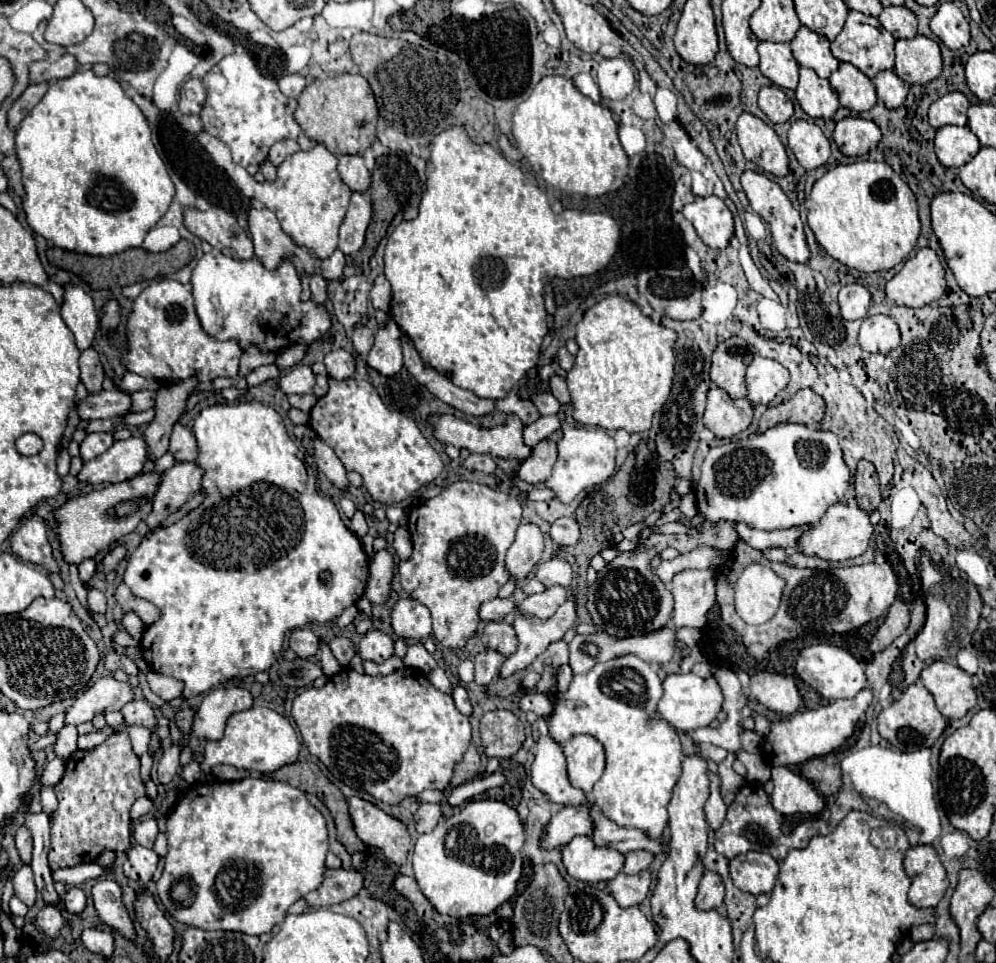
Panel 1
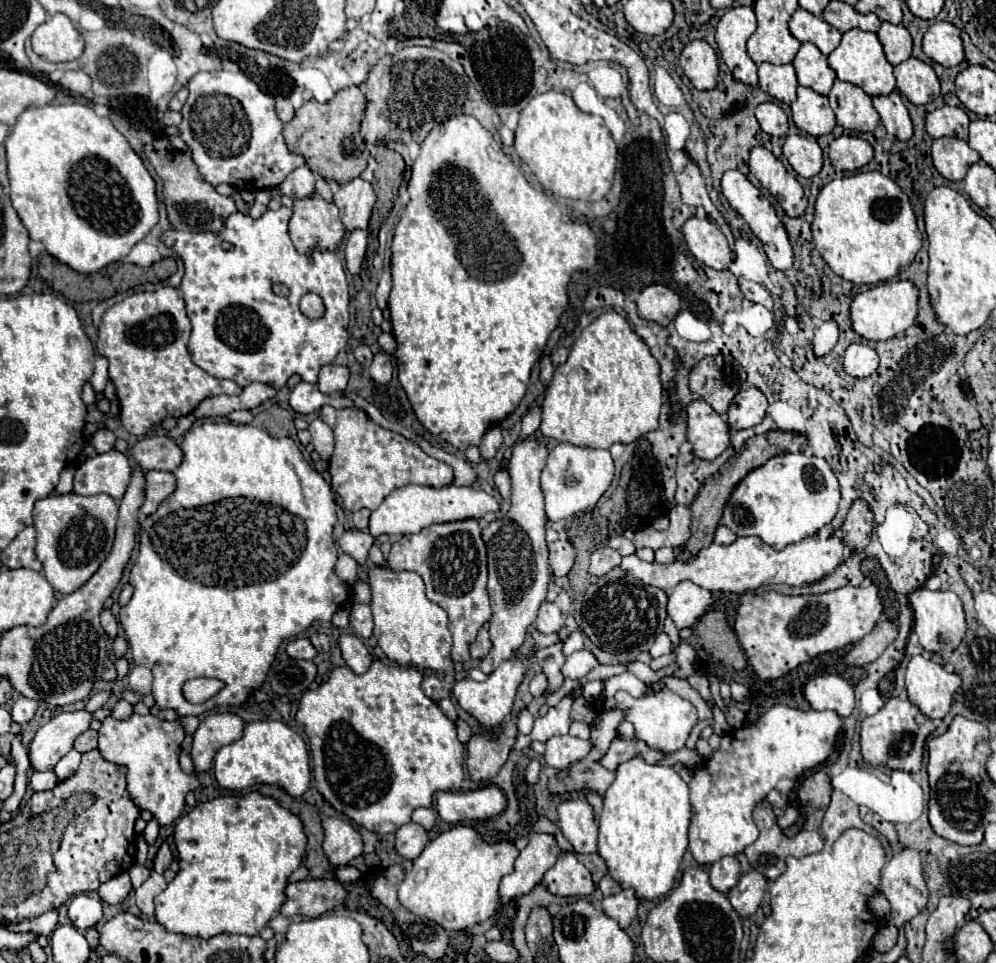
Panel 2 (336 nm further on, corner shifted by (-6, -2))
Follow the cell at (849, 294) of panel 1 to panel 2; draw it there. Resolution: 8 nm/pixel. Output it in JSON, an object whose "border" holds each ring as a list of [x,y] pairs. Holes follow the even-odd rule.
{"border":[[[825,321],[821,327],[817,327],[815,337],[813,337],[813,351],[815,355],[829,353],[839,339],[839,325],[835,321]]]}

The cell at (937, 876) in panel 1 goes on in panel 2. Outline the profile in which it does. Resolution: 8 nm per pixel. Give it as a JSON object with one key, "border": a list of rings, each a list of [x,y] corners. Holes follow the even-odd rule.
{"border":[[[903,849],[901,853],[895,853],[883,867],[881,871],[881,893],[887,897],[891,903],[891,921],[895,927],[905,925],[911,921],[915,915],[919,915],[927,907],[927,897],[929,889],[923,879],[923,863],[917,851],[913,849]]]}

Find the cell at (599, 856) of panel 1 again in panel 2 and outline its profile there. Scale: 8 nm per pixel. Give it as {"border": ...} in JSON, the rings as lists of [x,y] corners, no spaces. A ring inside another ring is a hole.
{"border":[[[561,851],[557,863],[545,873],[543,883],[551,893],[561,897],[591,895],[595,891],[595,883],[591,879],[589,869],[579,863],[577,857],[569,851]]]}

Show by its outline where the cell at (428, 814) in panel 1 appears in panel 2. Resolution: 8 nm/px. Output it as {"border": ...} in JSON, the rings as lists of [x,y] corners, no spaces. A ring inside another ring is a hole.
{"border":[[[407,823],[403,825],[397,833],[395,833],[395,847],[399,851],[399,855],[403,855],[405,859],[415,859],[419,857],[419,853],[425,849],[429,841],[427,831],[417,825],[417,823]]]}

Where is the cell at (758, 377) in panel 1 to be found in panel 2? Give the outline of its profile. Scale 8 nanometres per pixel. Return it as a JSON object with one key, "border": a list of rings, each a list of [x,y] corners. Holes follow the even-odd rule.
{"border":[[[753,385],[745,387],[735,395],[727,411],[727,423],[733,431],[753,427],[763,421],[763,417],[767,415],[767,409],[769,409],[769,401],[761,393],[761,389]]]}

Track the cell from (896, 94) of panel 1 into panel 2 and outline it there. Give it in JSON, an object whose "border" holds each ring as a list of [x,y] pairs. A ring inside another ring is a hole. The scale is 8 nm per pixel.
{"border":[[[897,91],[891,95],[877,95],[873,97],[873,107],[881,115],[881,123],[885,125],[887,133],[905,141],[913,135],[913,125],[907,107],[903,105],[903,99]]]}

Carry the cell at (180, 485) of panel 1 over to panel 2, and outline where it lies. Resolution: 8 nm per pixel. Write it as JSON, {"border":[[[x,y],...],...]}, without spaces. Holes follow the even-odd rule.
{"border":[[[147,471],[145,479],[147,479],[147,489],[145,489],[145,503],[141,511],[145,515],[151,515],[167,497],[173,495],[177,487],[177,479],[169,471]]]}

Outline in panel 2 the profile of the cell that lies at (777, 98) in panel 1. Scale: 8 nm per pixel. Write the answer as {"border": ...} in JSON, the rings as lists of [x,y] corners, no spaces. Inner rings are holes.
{"border":[[[761,103],[757,109],[755,109],[755,117],[761,125],[761,129],[773,137],[781,137],[787,133],[789,129],[789,121],[787,121],[787,115],[783,113],[783,109],[777,105],[777,103]]]}

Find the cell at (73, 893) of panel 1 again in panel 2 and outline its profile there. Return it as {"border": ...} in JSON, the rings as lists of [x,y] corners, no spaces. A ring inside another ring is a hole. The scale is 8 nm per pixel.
{"border":[[[79,893],[73,897],[69,905],[69,919],[77,929],[89,929],[95,927],[103,917],[101,899],[91,893]]]}

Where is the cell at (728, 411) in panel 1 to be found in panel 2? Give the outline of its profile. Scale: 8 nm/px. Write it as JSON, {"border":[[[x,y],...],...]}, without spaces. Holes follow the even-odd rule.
{"border":[[[695,399],[687,413],[687,439],[693,443],[693,455],[707,461],[721,455],[731,443],[729,423],[703,399]]]}

